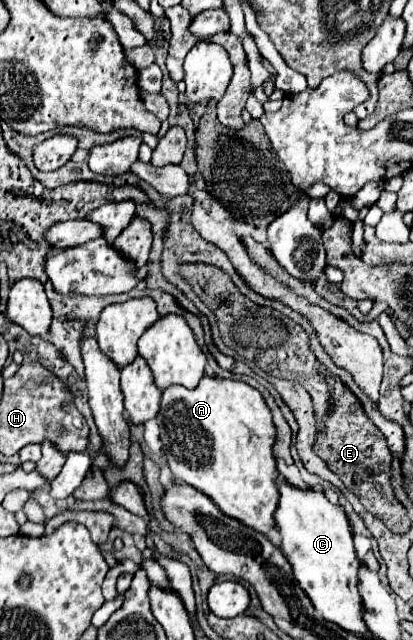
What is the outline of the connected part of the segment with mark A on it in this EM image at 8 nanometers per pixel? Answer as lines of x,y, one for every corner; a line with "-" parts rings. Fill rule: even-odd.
203,376
197,388
169,386
157,414
169,468
181,482
207,494
223,514
263,534
275,526
277,468
273,458
275,426
261,392
241,380

